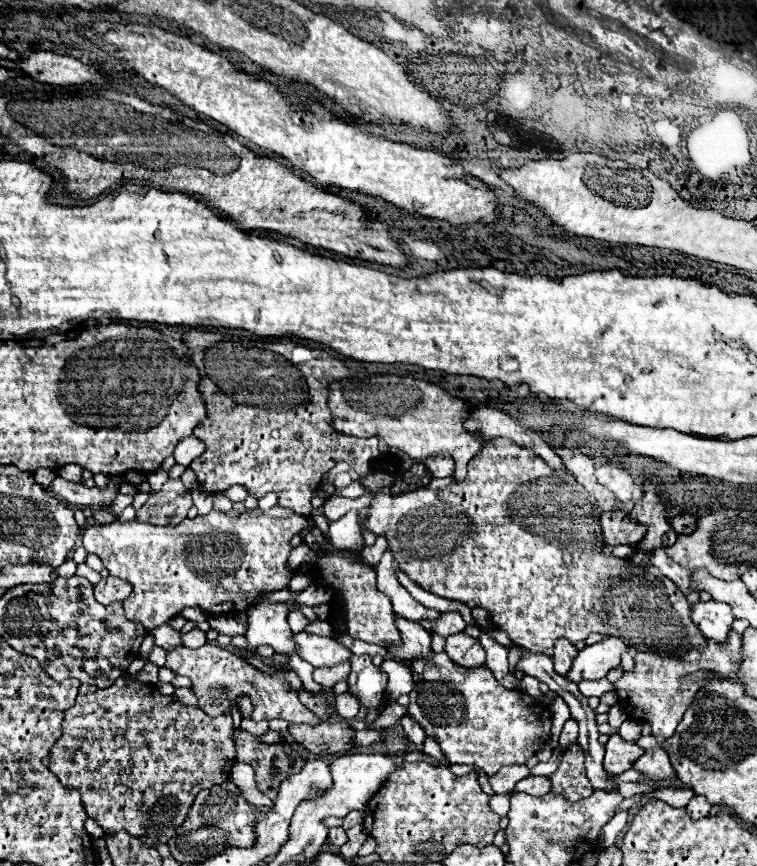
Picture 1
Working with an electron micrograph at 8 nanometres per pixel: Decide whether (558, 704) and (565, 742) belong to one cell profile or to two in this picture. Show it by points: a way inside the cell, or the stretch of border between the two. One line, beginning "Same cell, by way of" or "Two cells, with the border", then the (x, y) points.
Two cells, with the border (559, 746), (559, 736), (562, 732), (564, 723), (566, 723), (566, 721), (568, 721), (568, 719), (571, 718)

